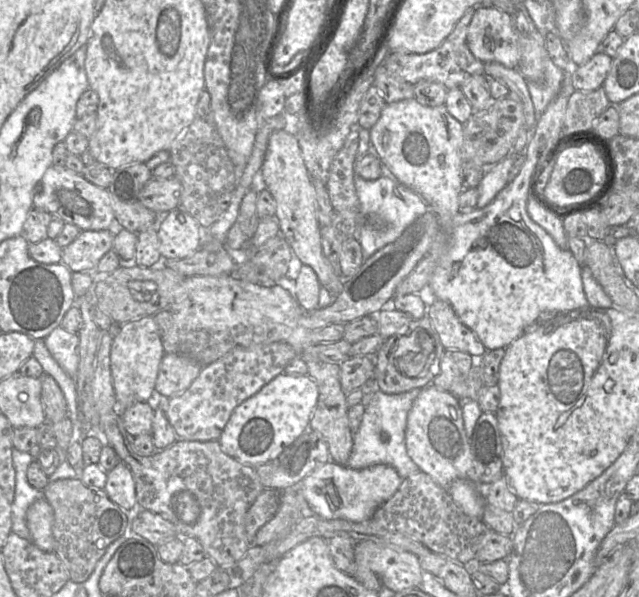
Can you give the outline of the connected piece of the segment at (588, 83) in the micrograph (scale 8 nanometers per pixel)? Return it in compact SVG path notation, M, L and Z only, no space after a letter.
M596 52L584 65L576 67L571 75L575 90L592 91L603 86L612 63L612 57Z

